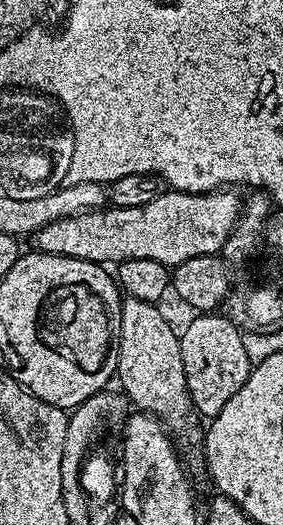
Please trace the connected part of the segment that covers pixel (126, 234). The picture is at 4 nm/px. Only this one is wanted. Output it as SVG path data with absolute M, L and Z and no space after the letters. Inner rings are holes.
M165 190L154 202L146 202L146 206L130 206L129 208L105 206L99 210L79 212L70 218L58 218L58 222L50 222L42 226L34 234L34 240L36 240L34 248L38 252L89 260L105 266L115 266L130 258L150 258L153 262L175 266L186 262L186 258L215 256L223 253L226 238L230 238L236 221L240 219L242 196L236 192L239 191L177 192Z

